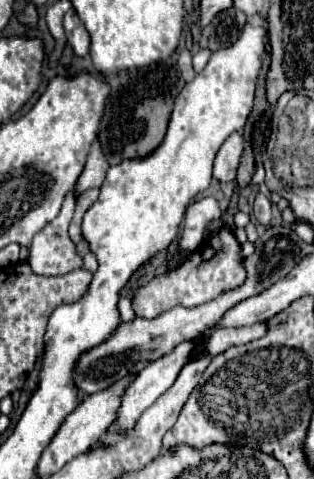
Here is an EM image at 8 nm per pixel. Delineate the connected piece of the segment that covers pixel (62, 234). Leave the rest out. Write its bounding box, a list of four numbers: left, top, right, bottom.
[29,188,83,276]

